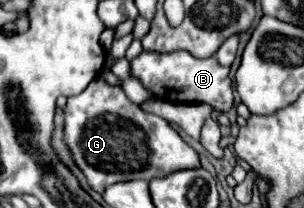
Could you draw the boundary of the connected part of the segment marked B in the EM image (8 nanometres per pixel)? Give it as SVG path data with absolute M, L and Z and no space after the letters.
M186 51L176 53L140 53L130 61L130 71L140 83L162 101L170 103L208 103L216 111L226 113L234 105L234 87L230 81L230 69L222 67L214 57L196 59Z

